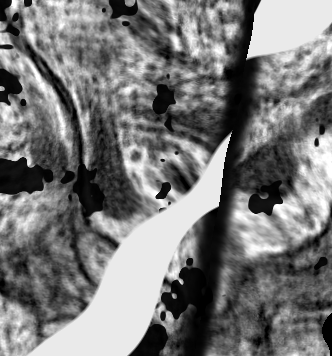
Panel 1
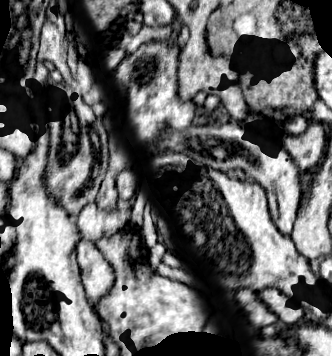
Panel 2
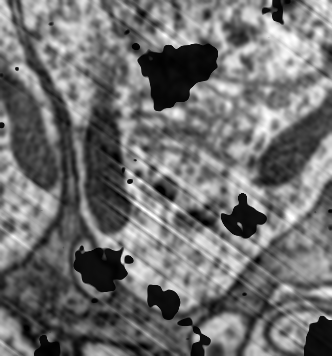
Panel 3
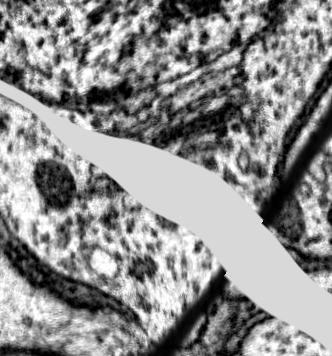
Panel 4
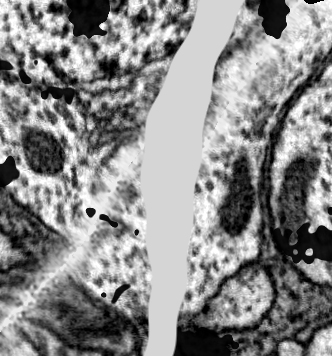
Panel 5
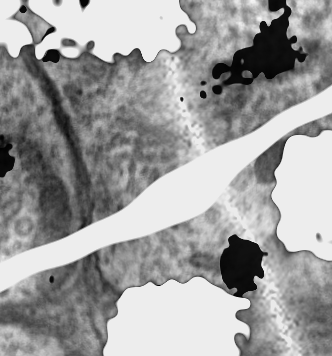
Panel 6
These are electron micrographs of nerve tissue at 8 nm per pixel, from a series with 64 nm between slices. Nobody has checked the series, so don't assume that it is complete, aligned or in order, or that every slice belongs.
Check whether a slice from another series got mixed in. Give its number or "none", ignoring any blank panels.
2

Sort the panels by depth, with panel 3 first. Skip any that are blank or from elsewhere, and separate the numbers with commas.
3, 1, 5, 6, 4

